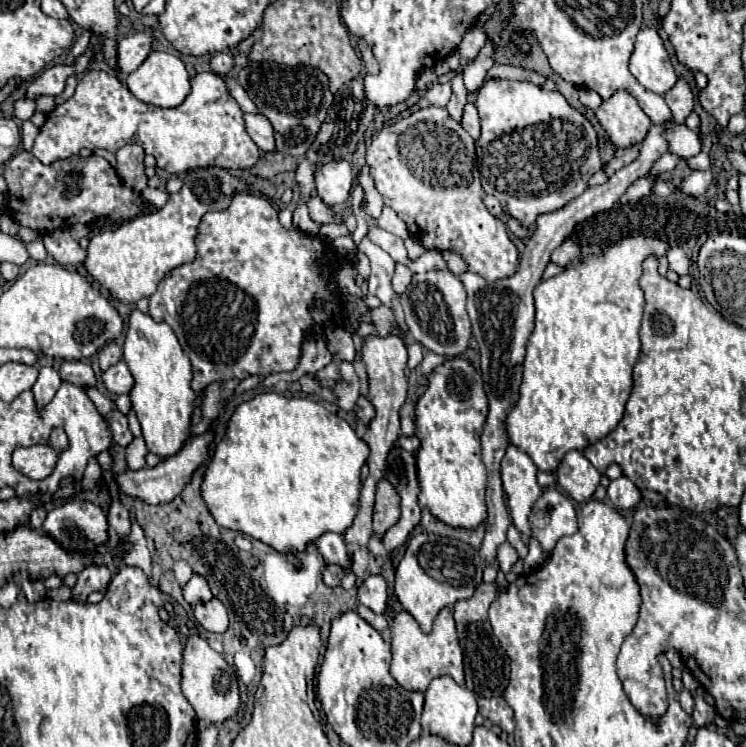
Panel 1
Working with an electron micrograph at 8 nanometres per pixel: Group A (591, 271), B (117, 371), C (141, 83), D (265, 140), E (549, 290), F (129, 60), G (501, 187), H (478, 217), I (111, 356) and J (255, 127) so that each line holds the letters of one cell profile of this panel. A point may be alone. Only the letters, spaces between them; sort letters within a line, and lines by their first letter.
A E
B
C
D J
F
G
H
I

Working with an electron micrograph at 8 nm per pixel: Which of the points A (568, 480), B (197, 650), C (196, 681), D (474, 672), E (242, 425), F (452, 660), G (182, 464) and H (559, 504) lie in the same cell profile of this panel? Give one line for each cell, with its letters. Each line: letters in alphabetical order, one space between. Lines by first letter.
A
B C
D
E
F
G
H

